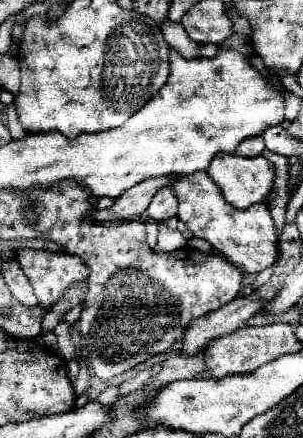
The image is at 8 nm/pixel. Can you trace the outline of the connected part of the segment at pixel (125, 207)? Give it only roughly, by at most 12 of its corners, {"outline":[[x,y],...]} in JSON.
{"outline":[[173,175],[145,179],[123,199],[95,211],[97,223],[123,223],[145,213],[155,193],[173,183]]}

